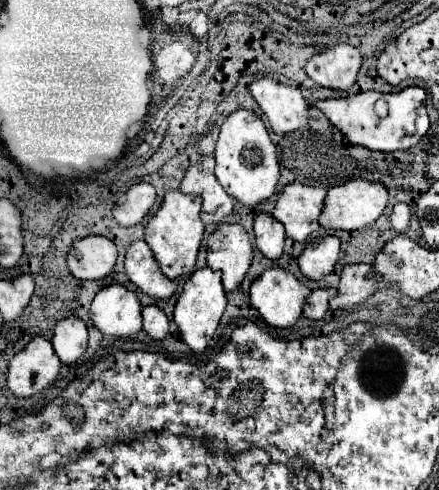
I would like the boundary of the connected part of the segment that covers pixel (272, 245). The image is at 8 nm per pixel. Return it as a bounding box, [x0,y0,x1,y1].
[255,214,285,260]

